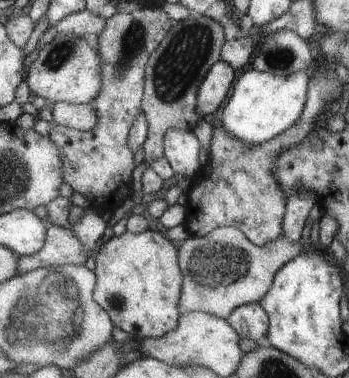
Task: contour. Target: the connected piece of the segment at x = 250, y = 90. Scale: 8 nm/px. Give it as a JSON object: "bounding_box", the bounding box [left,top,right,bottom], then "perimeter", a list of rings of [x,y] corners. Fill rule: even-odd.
{"bounding_box":[221,70,309,148],"perimeter":[[[257,70],[243,72],[237,78],[237,84],[233,84],[233,92],[223,106],[221,128],[237,138],[243,148],[253,148],[281,136],[281,132],[297,124],[297,116],[305,110],[309,78],[309,72],[293,72],[289,76],[271,76]]]}

